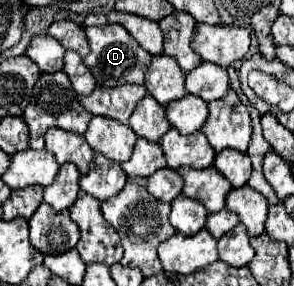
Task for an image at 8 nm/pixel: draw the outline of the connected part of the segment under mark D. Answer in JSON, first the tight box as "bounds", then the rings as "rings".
{"bounds":[84,25,152,87],"rings":[[[102,25],[102,27],[86,27],[86,37],[90,41],[90,55],[84,57],[84,63],[90,67],[94,79],[102,87],[120,87],[126,83],[144,85],[144,75],[150,65],[152,55],[144,51],[132,35],[120,25]]]}

